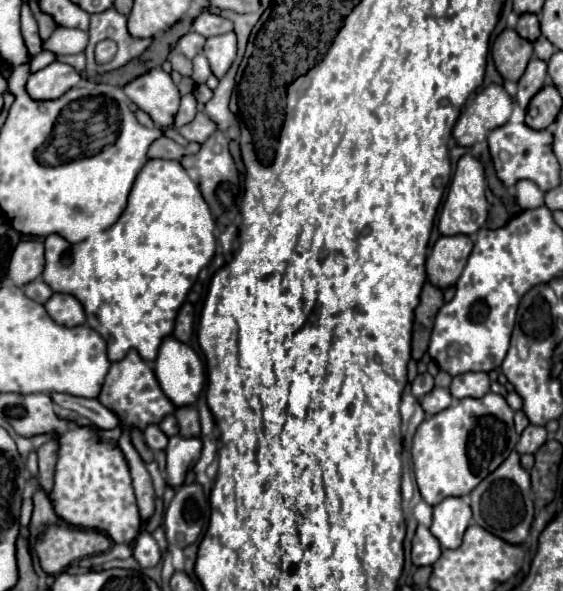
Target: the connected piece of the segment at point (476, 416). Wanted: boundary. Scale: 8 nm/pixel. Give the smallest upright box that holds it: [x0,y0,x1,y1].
[412,394,520,506]

